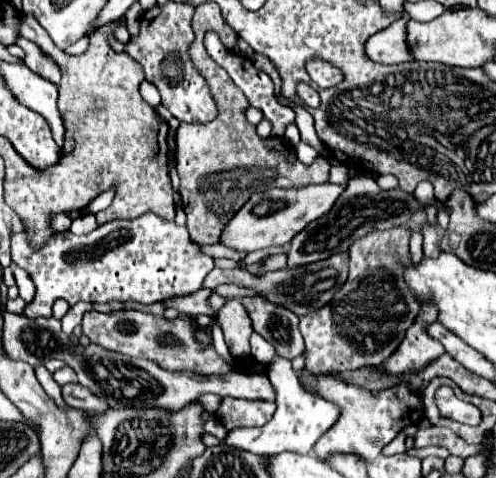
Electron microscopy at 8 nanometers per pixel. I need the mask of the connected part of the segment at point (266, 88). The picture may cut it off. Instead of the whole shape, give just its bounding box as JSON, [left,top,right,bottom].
[205,31,295,137]

